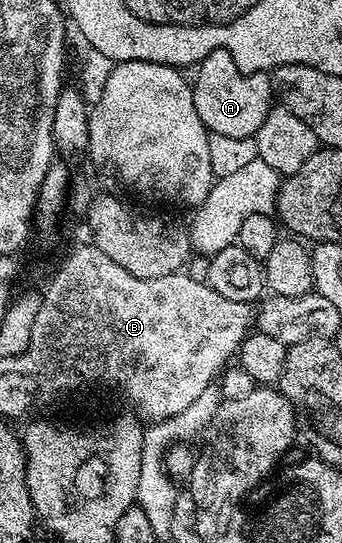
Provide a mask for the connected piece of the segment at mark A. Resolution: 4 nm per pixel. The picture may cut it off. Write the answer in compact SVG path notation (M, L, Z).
M217 48L196 65L197 81L192 81L195 110L203 118L206 128L214 137L226 136L229 140L245 140L256 137L263 118L267 118L275 104L273 81L268 71L244 72L235 66L235 58L226 48Z

